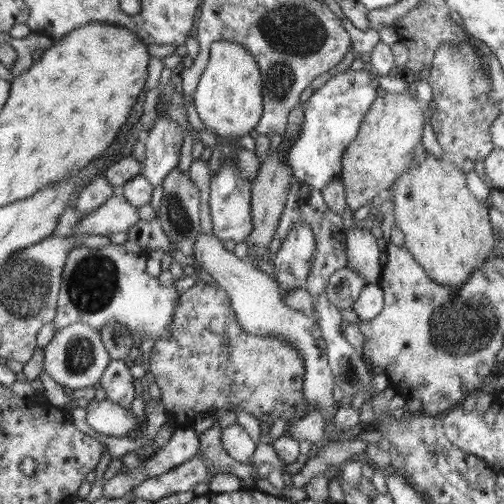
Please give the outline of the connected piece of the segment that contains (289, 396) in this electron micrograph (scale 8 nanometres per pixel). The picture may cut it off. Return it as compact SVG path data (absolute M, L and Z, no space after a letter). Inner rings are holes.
M198 281L192 288L186 290L186 292L180 293L177 298L175 306L175 313L171 325L169 326L169 332L167 335L160 337L154 343L152 352L150 353L150 370L154 375L156 384L159 386L162 393L161 403L167 411L167 421L174 424L175 429L193 429L195 420L198 415L202 413L208 413L208 411L220 411L220 409L227 408L240 408L242 411L246 411L252 414L256 419L262 421L268 428L272 428L274 422L282 418L286 422L296 422L301 420L308 414L308 402L304 398L303 382L305 375L305 364L302 355L296 347L293 347L286 339L275 337L272 335L253 335L248 331L245 331L235 317L235 312L231 307L229 296L224 289L221 289L218 285L203 283Z

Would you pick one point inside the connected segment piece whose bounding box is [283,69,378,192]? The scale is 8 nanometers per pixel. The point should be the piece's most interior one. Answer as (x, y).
(332, 115)

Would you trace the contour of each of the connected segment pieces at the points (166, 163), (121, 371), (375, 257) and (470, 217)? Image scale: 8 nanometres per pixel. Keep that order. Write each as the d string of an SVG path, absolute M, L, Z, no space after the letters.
M158 116L154 126L144 135L145 159L141 174L154 187L162 184L167 174L178 166L184 132L173 120Z
M112 360L108 363L99 380L106 391L107 399L116 402L122 408L133 411L135 401L135 385L130 368L123 360Z
M355 225L346 231L345 251L351 269L358 271L367 283L378 283L382 267L379 265L379 248L370 229Z
M422 142L416 145L415 151L412 153L412 160L408 163L408 168L404 170L402 174L392 183L392 186L388 189L387 193L383 196L390 196L392 199L390 202L394 205L394 220L395 225L399 230L402 230L405 236L405 247L407 251L414 257L414 260L423 266L426 274L438 284L442 286L453 286L458 288L464 284L465 280L475 271L487 258L490 253L496 251L496 245L494 244L494 233L492 233L492 225L489 219L489 208L480 204L468 190L466 182L466 175L462 168L457 167L454 163L450 162L446 156L442 158L434 157L433 153L428 151L422 144Z

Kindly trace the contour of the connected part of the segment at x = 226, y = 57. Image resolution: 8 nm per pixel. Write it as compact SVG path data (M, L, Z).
M216 41L210 46L208 66L201 74L194 104L206 129L220 136L241 136L250 134L259 123L263 113L262 75L252 54L240 44Z

